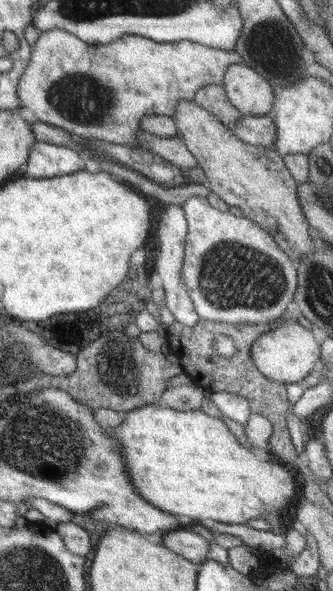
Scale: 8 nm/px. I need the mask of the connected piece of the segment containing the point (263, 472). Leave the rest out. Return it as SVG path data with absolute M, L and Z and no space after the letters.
M146 405L132 410L132 412L123 413L122 424L114 426L112 432L116 435L116 440L120 440L120 453L126 459L126 467L130 470L130 478L132 478L132 485L136 486L138 493L142 494L146 501L154 504L156 508L170 512L181 519L188 521L195 519L196 521L214 520L223 524L242 524L248 525L253 519L263 519L268 512L280 513L280 510L288 510L292 506L292 498L296 496L296 482L294 482L294 472L286 465L282 465L282 461L276 455L269 454L269 452L248 449L240 445L236 436L228 429L223 419L216 418L204 413L201 410L179 411L173 408L162 408L162 406Z

